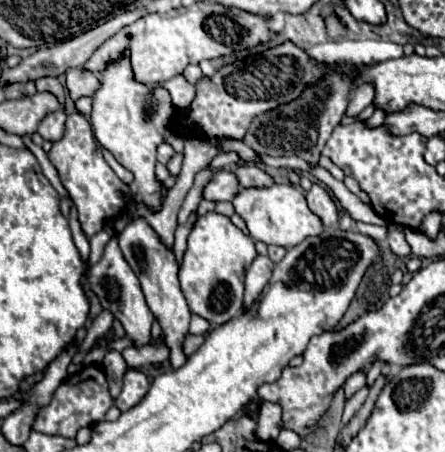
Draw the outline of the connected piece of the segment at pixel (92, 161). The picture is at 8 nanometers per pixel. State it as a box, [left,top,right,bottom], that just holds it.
[48,113,128,237]

